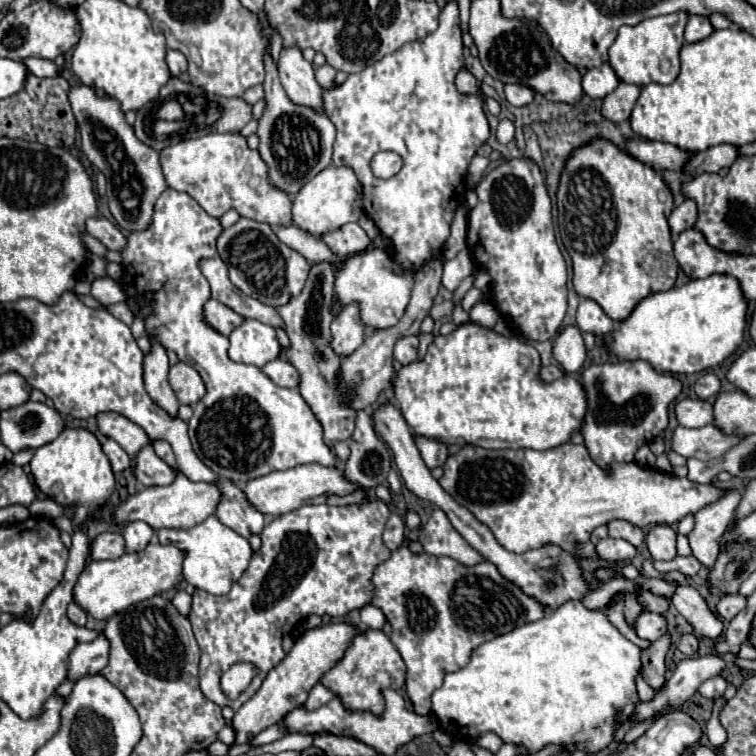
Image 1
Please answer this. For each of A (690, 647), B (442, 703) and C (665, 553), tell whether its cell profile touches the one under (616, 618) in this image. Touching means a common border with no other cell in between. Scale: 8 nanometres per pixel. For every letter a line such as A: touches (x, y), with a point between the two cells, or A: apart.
A: apart
B: touches (620, 631)
C: apart

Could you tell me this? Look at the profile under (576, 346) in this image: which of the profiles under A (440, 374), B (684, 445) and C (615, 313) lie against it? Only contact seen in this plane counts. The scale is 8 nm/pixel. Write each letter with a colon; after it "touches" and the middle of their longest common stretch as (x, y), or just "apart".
A: touches (571, 374)
B: apart
C: apart

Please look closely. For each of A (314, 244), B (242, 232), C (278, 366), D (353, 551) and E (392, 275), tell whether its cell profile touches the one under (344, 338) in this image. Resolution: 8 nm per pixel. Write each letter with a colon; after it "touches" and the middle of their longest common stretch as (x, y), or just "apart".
A: apart
B: apart
C: apart
D: apart
E: touches (360, 312)

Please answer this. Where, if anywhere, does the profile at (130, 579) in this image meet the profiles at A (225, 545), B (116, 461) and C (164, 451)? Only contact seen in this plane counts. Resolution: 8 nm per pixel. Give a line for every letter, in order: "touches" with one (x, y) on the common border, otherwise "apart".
A: touches (178, 549)
B: apart
C: apart

